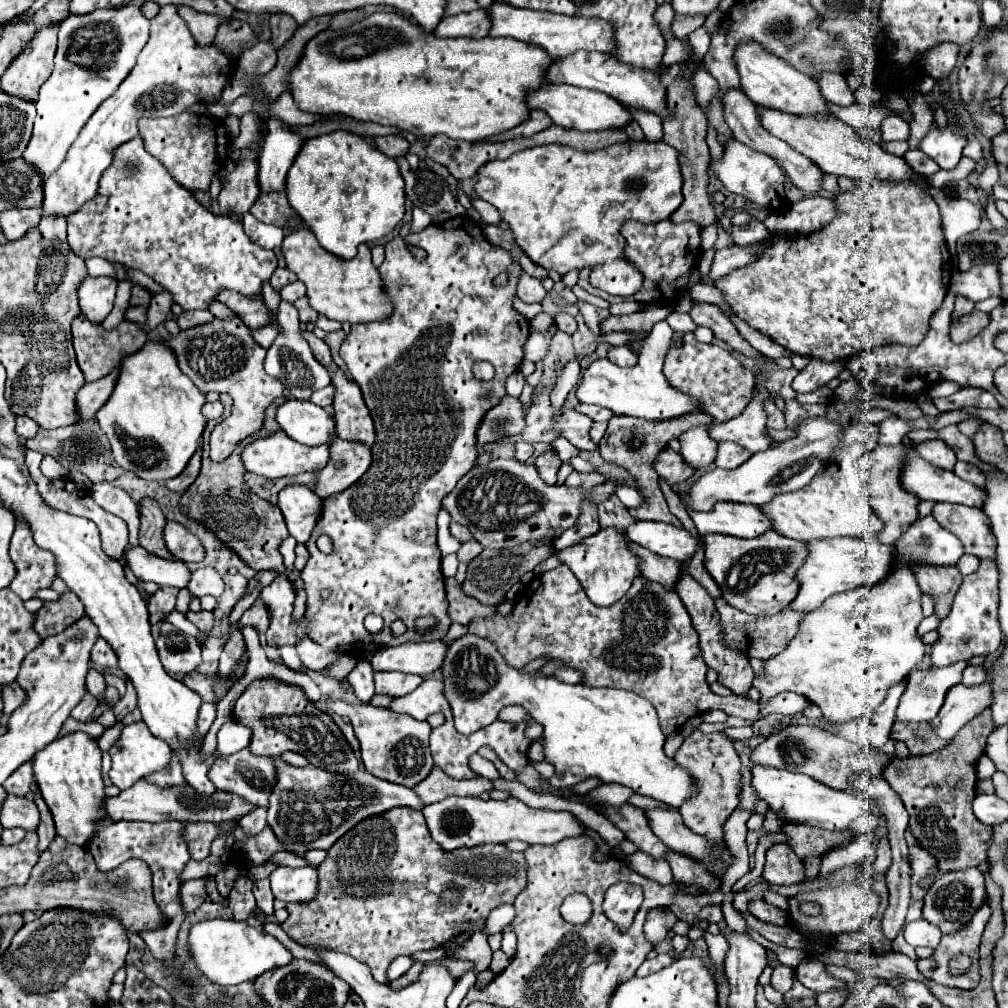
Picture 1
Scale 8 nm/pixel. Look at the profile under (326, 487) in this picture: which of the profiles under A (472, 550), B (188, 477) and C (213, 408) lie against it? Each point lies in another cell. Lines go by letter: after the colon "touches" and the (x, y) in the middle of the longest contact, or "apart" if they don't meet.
A: apart
B: apart
C: apart

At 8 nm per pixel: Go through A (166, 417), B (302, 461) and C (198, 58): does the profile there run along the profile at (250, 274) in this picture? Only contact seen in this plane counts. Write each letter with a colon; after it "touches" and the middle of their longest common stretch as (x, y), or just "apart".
A: apart
B: apart
C: touches (101, 174)

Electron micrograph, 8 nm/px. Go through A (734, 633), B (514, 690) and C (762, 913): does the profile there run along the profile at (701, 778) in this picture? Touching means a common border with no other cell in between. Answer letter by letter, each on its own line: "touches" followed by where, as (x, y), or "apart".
A: apart
B: touches (693, 778)
C: apart

